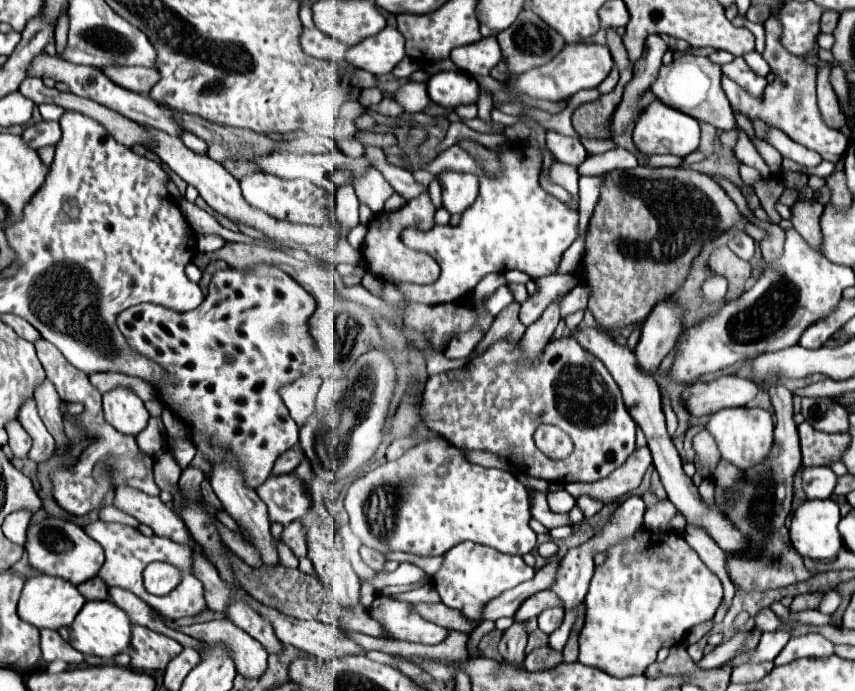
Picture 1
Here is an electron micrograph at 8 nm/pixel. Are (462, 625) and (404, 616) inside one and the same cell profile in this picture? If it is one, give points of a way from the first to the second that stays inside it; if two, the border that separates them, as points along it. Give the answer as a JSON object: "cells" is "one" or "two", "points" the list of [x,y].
{"cells":"two","points":[[412,604],[413,610],[416,610],[417,614],[420,614],[424,619],[426,619],[426,621],[435,623],[440,627],[448,628]]}

